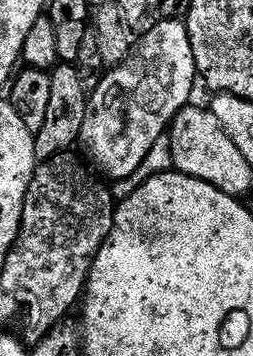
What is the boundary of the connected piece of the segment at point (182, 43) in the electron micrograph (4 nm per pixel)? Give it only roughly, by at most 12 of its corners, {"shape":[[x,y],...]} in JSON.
{"shape":[[162,18],[88,96],[79,141],[114,182],[190,104],[186,22]]}

